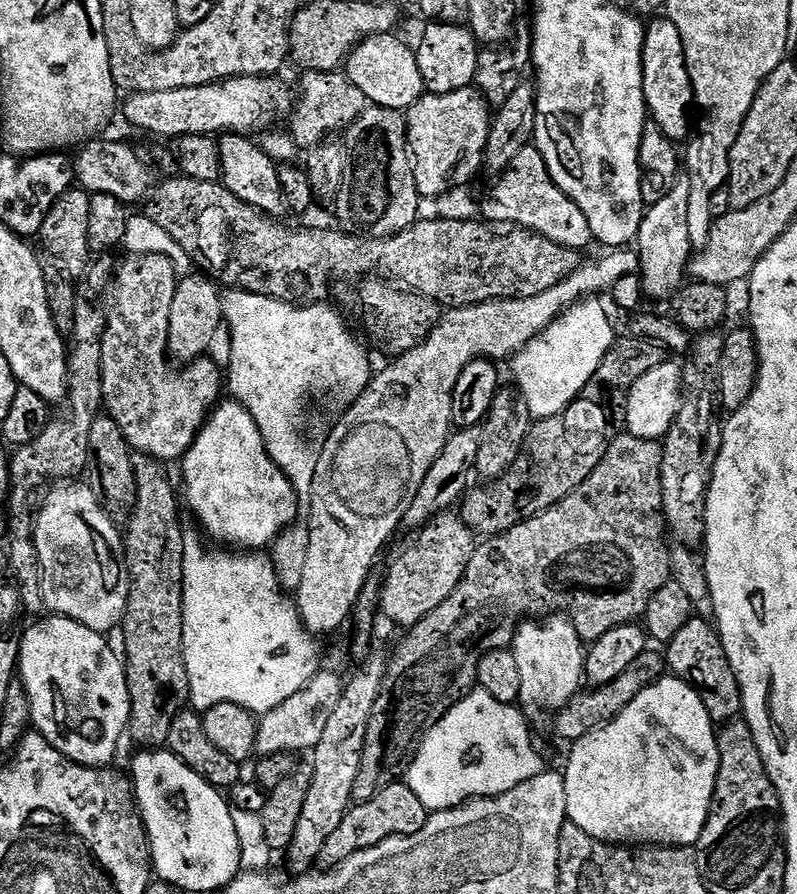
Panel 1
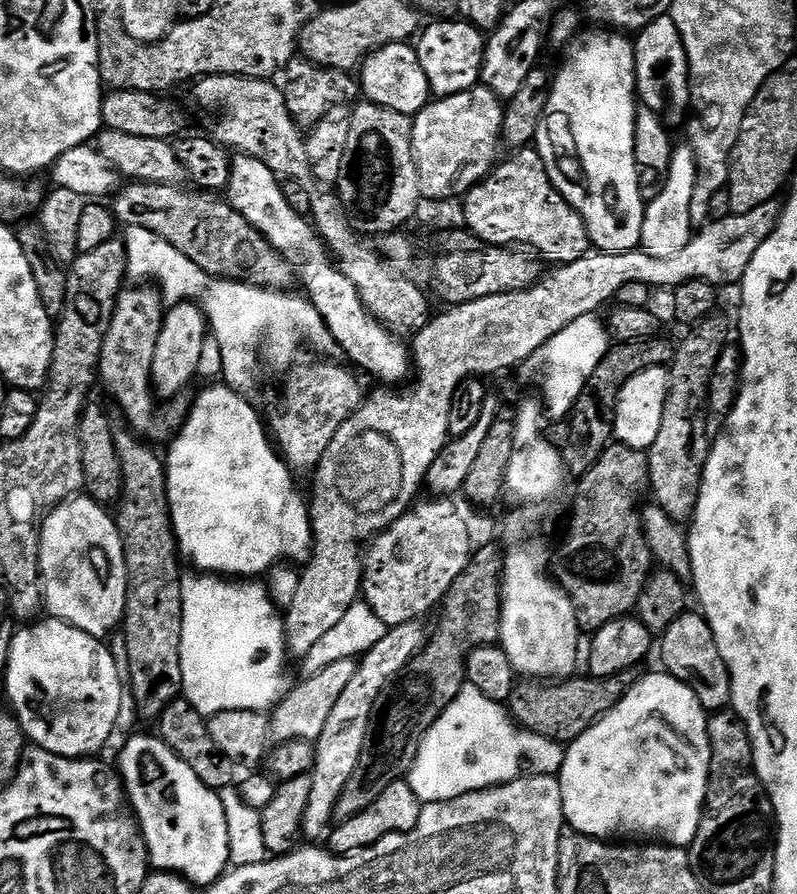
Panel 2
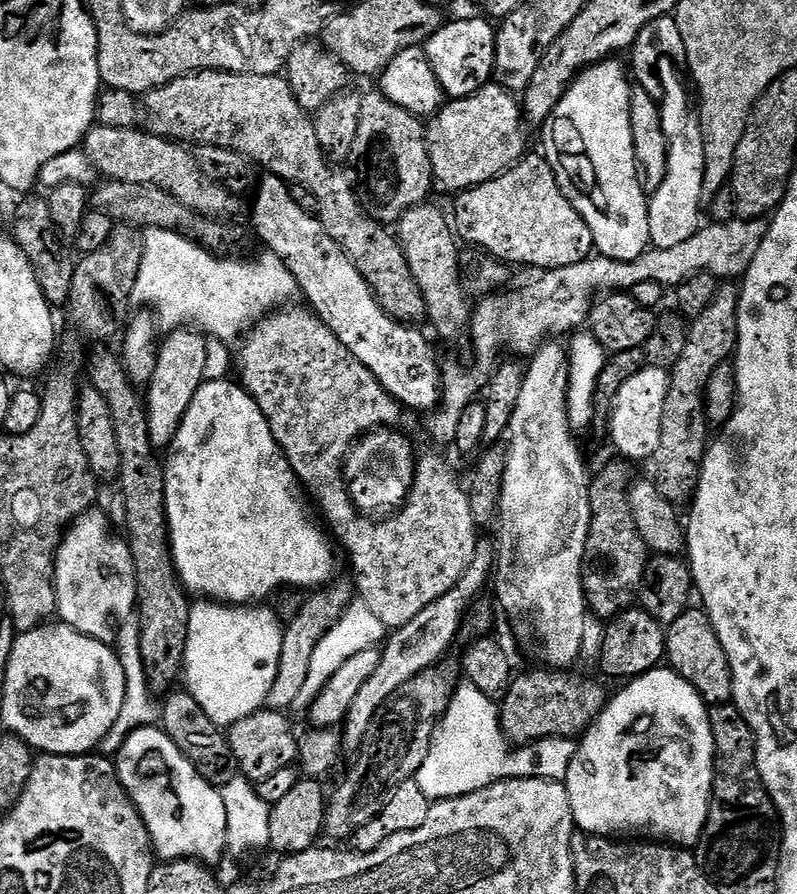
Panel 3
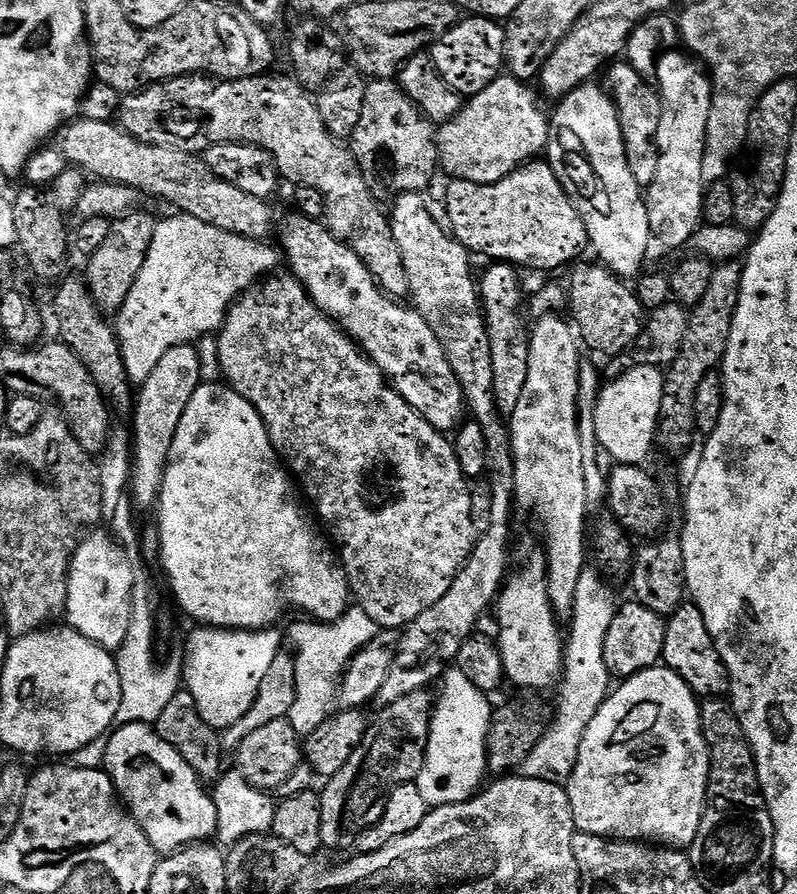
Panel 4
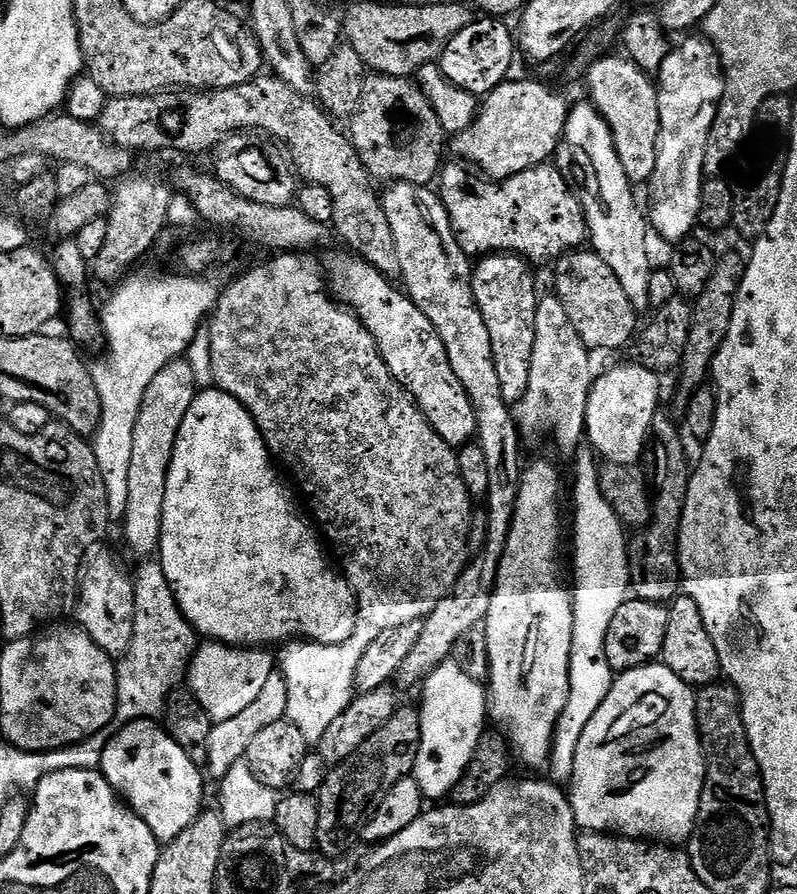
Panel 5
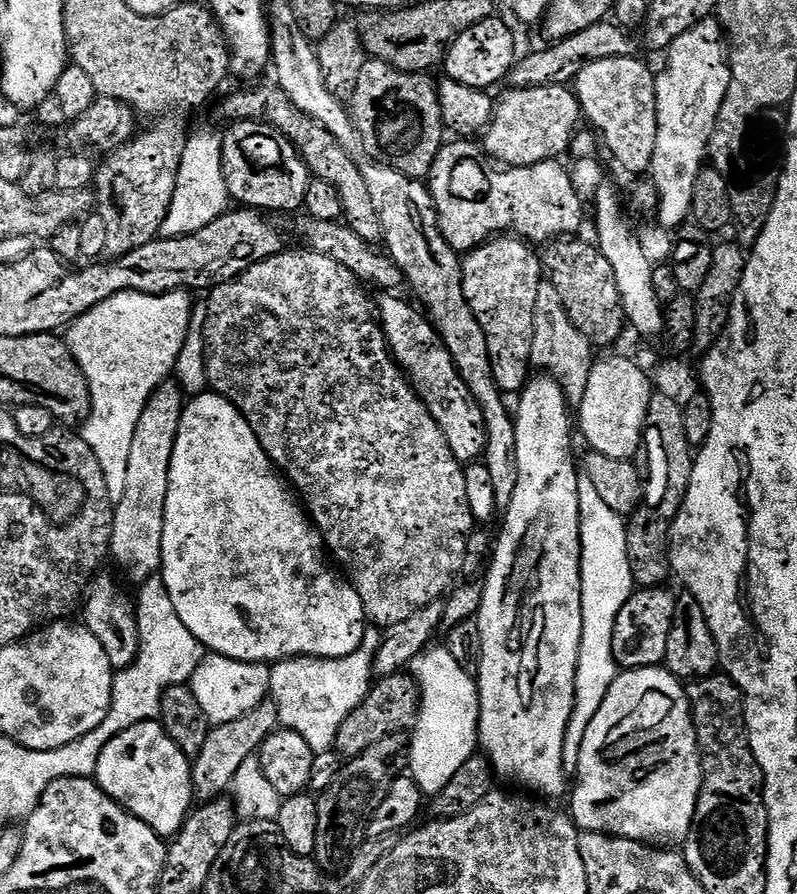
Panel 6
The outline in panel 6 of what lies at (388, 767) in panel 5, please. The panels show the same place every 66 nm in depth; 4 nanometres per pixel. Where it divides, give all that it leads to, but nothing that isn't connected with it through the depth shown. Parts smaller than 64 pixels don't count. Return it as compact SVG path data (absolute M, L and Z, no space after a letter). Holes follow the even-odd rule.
M404 732L382 738L364 753L351 757L341 767L334 782L324 792L319 793L318 806L318 846L314 857L325 873L336 874L349 863L356 851L356 845L367 833L372 815L382 806L390 786L399 776L405 775L408 767L408 749L410 740Z

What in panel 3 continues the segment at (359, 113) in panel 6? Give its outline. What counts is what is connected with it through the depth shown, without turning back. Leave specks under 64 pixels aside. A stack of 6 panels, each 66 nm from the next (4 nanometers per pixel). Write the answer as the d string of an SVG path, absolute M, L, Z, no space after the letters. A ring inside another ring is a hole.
M379 90L361 99L361 118L350 156L356 159L354 176L367 197L364 209L385 226L395 225L406 210L425 203L434 192L428 138L421 117L394 106Z

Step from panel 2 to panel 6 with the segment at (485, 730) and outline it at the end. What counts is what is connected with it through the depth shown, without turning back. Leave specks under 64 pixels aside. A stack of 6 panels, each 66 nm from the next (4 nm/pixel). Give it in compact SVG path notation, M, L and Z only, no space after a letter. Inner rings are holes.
M447 647L435 648L425 651L414 661L414 672L420 688L420 708L410 732L407 767L412 781L428 798L437 796L446 786L446 782L450 782L450 778L454 778L454 774L462 770L462 766L477 751L480 734L480 689L473 673L462 670L462 666L454 662L454 654L450 654Z

